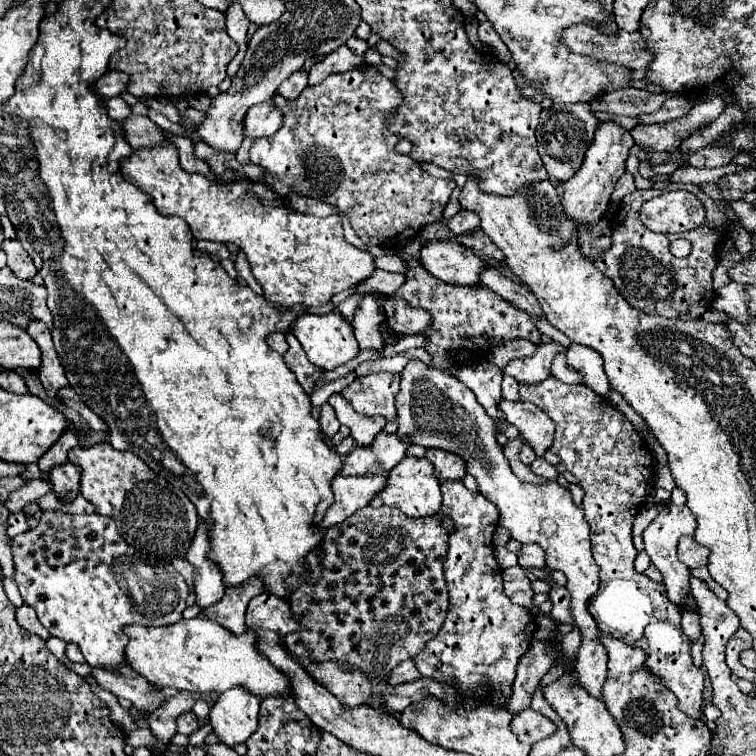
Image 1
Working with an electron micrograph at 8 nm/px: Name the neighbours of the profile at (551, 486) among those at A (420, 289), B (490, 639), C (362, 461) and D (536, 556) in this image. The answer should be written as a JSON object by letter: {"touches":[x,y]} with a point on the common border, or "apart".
{"A":{"touches":[440,369]},"B":{"touches":[492,503]},"C":{"touches":[405,436]},"D":{"touches":[541,550]}}

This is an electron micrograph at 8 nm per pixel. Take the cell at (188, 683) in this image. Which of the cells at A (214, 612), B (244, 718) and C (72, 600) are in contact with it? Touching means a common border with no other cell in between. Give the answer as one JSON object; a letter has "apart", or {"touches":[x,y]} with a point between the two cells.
{"A":{"touches":[222,625]},"B":{"touches":[245,688]},"C":{"touches":[140,625]}}

